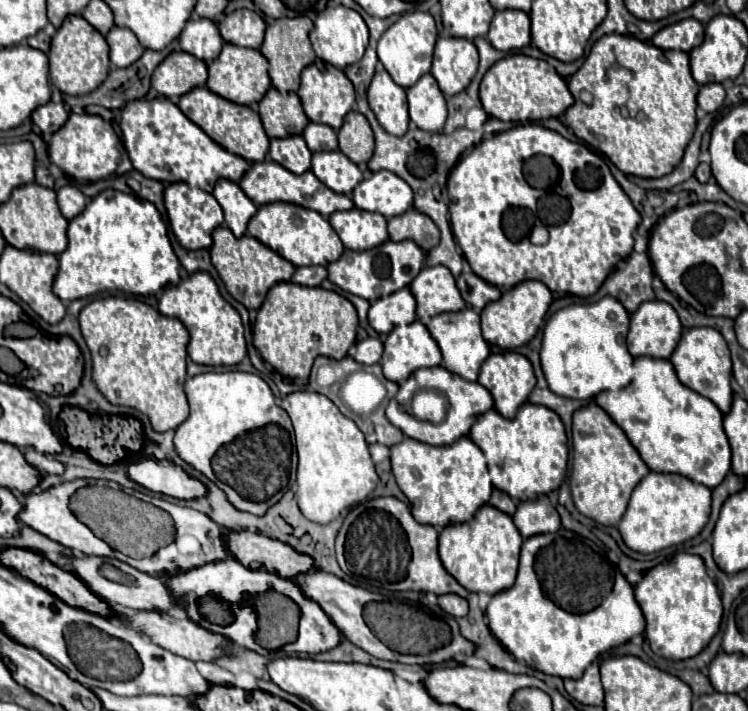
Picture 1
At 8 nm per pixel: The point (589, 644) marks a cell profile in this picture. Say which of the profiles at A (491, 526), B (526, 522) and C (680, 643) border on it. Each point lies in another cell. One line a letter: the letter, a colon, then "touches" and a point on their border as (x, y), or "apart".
A: touches (516, 573)
B: touches (542, 533)
C: touches (640, 608)

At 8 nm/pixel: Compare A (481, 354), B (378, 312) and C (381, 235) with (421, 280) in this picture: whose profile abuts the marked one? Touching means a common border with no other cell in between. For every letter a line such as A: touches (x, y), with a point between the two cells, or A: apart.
A: touches (446, 312)
B: touches (414, 300)
C: apart

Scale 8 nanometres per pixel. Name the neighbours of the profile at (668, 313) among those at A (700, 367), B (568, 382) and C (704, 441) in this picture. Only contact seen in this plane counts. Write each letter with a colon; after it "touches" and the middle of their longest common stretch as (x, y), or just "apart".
A: touches (677, 343)
B: touches (626, 337)
C: touches (651, 356)

